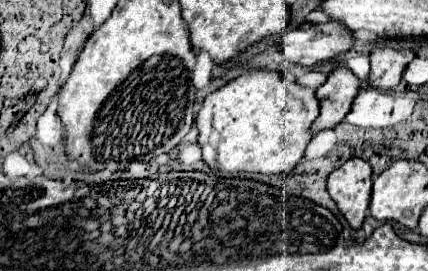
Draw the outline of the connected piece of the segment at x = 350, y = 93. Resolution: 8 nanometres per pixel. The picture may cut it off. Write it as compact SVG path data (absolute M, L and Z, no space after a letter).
M336 67L326 83L318 87L316 95L320 99L320 115L312 123L312 131L318 133L328 127L336 127L352 107L360 91L360 79L348 67Z

